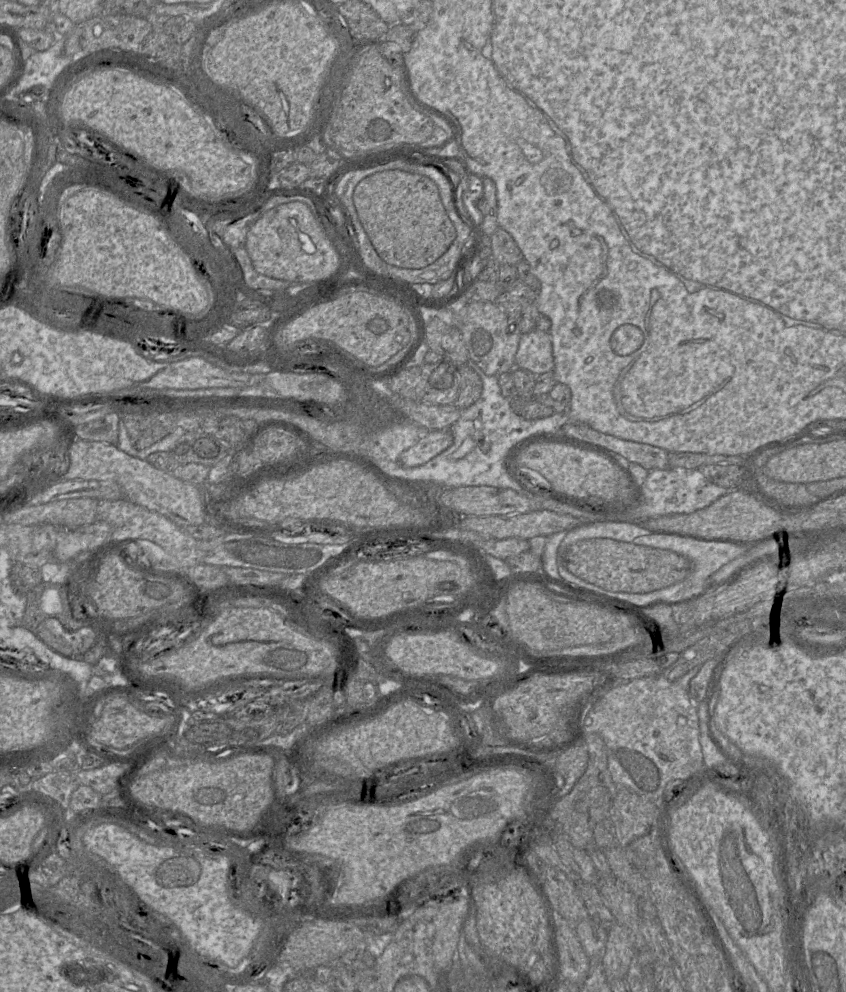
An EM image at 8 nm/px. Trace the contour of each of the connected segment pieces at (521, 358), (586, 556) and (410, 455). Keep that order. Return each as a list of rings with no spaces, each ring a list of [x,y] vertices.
[[[533,329],[521,335],[515,367],[527,369],[535,375],[553,371],[554,358],[549,332]]]
[[[607,538],[578,541],[562,552],[562,564],[576,577],[605,590],[648,593],[682,581],[693,571],[693,562],[672,550],[657,550]]]
[[[451,429],[424,430],[416,444],[404,450],[399,463],[405,467],[415,467],[446,450],[453,443]]]

